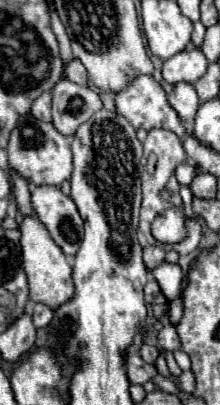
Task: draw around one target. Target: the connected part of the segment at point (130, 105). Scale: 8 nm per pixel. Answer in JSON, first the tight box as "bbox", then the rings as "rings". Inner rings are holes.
{"bbox":[116,76,184,136],"rings":[[[138,76],[126,90],[116,94],[116,112],[122,114],[136,130],[166,128],[184,136],[178,114],[168,104],[162,86],[152,76]]]}

